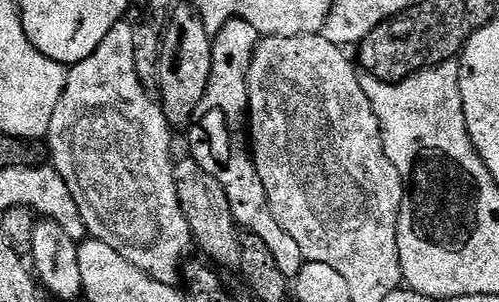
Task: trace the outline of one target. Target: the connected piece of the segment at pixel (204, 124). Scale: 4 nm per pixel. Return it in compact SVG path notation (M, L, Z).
M232 20L213 36L213 57L211 58L211 78L205 96L196 101L193 125L189 128L188 155L211 174L223 186L227 202L231 202L231 214L238 229L258 236L271 250L279 270L287 277L294 277L306 264L303 250L299 250L295 238L275 222L263 182L253 165L251 144L247 139L249 119L249 71L257 44L263 39L261 33L251 26L251 22Z

